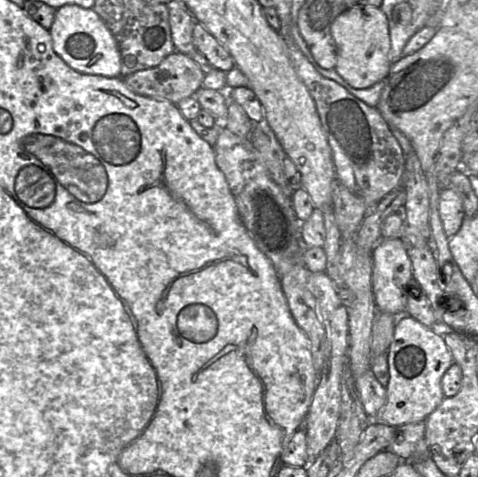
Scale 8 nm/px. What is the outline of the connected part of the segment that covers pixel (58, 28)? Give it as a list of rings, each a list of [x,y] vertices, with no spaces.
[[[66,4],[56,10],[49,29],[56,54],[74,70],[91,75],[121,77],[121,54],[118,43],[93,8]]]

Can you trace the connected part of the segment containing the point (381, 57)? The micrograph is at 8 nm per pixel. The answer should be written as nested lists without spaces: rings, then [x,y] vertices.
[[[356,5],[338,15],[331,24],[336,45],[336,72],[352,87],[366,89],[390,74],[390,35],[388,19],[380,7]]]

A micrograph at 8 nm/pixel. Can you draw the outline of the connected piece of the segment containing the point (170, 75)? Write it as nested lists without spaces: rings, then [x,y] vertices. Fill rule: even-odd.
[[[175,51],[157,66],[123,77],[136,94],[178,104],[201,88],[205,73],[188,55]]]

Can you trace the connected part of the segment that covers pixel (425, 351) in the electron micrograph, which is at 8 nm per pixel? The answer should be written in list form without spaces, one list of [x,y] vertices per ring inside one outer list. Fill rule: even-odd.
[[[408,314],[396,320],[393,339],[387,351],[389,381],[386,386],[386,402],[377,420],[392,427],[424,422],[445,397],[442,376],[454,363],[441,329],[426,327]]]

